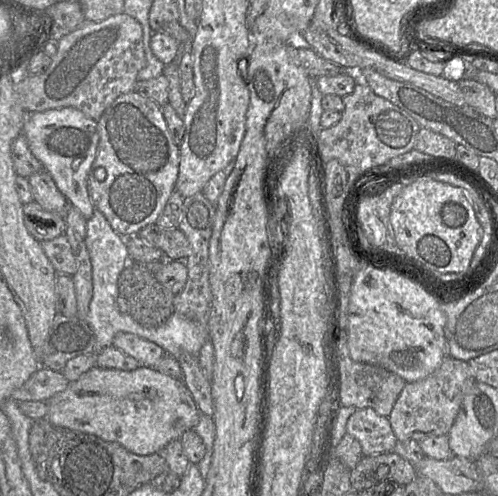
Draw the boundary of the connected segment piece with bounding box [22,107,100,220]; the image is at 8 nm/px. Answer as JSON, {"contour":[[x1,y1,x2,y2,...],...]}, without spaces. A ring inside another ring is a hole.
{"contour":[[74,107,49,109,43,112,27,113,22,133,28,141,32,154,52,176,57,188,66,197,69,205,77,208,83,217,89,220,96,209,88,190,88,177,98,152,100,140,98,122]]}

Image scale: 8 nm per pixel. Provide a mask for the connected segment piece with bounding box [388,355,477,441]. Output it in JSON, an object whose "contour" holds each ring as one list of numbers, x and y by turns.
{"contour":[[447,355,439,368,424,379,406,383,388,416,392,431,398,441,421,441,430,436,447,435,461,408,468,390,477,382,468,362]]}

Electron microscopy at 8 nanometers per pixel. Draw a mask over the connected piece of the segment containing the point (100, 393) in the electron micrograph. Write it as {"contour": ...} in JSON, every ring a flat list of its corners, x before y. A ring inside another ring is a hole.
{"contour":[[94,366,92,369,84,373,76,381,69,382,67,388,55,394,53,397,45,401,48,405,48,413,46,419,54,426,64,427,70,430,91,434,108,442,116,442,122,445,130,452,138,455,150,455,154,453,162,453,165,447,173,440,180,439,182,434,187,430,194,429,198,424,201,413,192,398,192,395,182,380,178,380,163,374,155,368,140,366,132,371,125,371,119,369,103,369]]}

